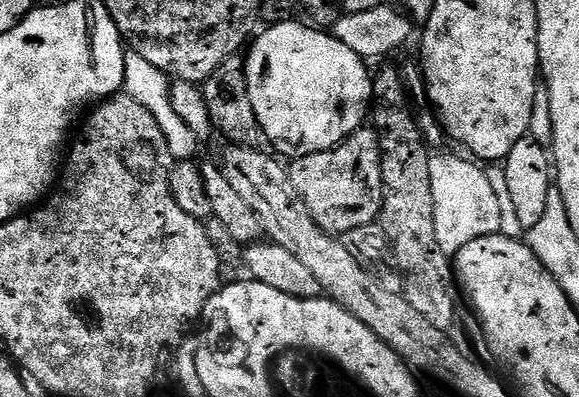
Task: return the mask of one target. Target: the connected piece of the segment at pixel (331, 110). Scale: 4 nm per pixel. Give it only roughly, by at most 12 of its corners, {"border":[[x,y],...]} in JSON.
{"border":[[265,26],[244,59],[289,160],[365,126],[369,64],[327,30]]}

